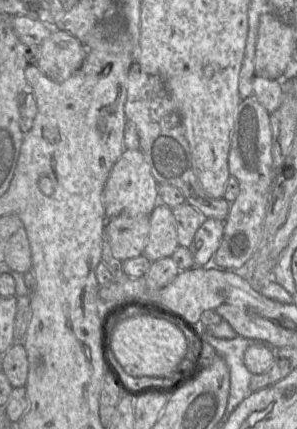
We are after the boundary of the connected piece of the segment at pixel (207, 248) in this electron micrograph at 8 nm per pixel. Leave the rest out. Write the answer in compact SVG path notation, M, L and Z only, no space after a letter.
M204 219L188 247L193 254L195 266L202 267L213 258L223 237L224 224L224 221L218 219Z

